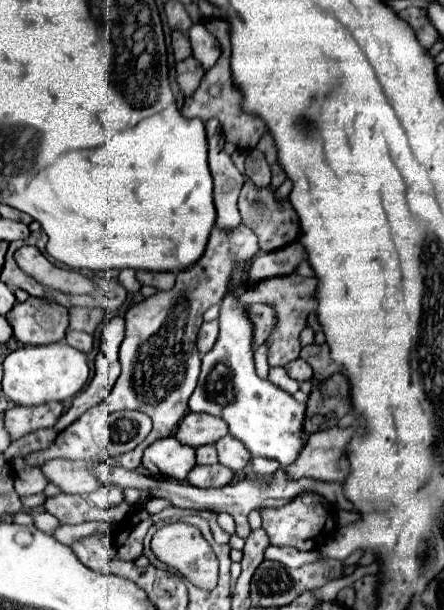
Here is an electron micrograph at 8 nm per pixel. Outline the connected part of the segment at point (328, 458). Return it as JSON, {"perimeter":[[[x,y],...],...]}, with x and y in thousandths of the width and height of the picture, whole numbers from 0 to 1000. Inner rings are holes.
{"perimeter":[[[741,702],[709,711],[696,711],[687,721],[687,734],[678,734],[678,748],[651,764],[637,767],[651,787],[673,784],[709,784],[736,790],[773,790],[786,774],[786,757],[773,748],[777,731],[795,718],[795,711],[813,711],[813,702]]]}

